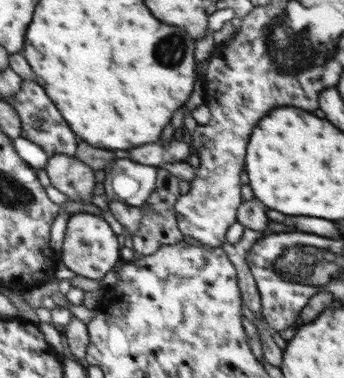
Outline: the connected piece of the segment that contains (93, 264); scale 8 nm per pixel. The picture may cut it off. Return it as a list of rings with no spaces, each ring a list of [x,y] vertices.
[[[81,212],[68,218],[61,255],[64,264],[70,270],[80,276],[98,280],[104,278],[110,270],[114,271],[114,266],[121,259],[121,247],[121,237],[112,230],[112,226],[103,216]]]

